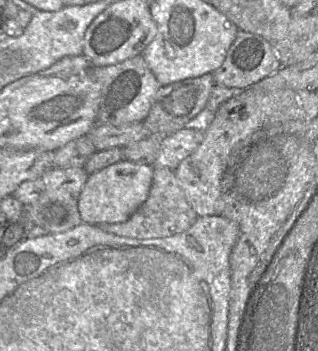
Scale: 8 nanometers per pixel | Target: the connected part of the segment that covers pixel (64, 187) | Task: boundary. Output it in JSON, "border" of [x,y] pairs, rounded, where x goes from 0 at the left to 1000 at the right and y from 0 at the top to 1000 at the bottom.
{"border":[[[261,476],[157,479],[129,501],[138,547],[116,575],[79,590],[79,607],[110,644],[154,664],[192,664],[258,635],[242,575],[248,553],[277,507]]]}

